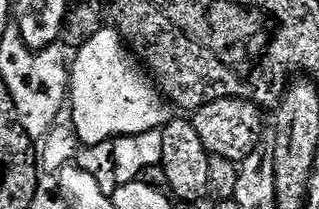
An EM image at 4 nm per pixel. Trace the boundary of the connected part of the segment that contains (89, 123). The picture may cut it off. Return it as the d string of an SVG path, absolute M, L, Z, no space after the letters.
M105 29L94 33L94 37L90 37L90 41L86 41L86 45L82 45L75 52L70 63L70 111L71 107L70 127L79 142L86 147L108 140L115 141L122 135L158 131L174 118L174 111L169 100L149 78L145 68L137 62L124 40L120 38L119 31L115 29Z

